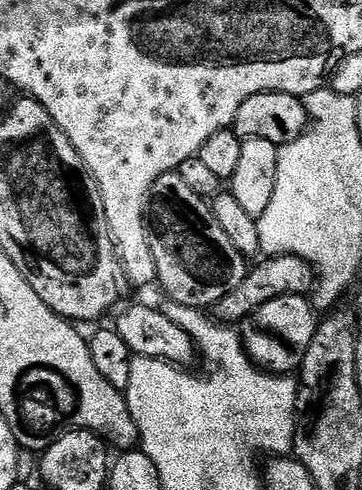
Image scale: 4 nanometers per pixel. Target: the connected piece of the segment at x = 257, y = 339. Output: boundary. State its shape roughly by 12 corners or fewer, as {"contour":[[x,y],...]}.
{"contour":[[286,294],[242,322],[243,348],[263,370],[303,365],[319,318]]}

